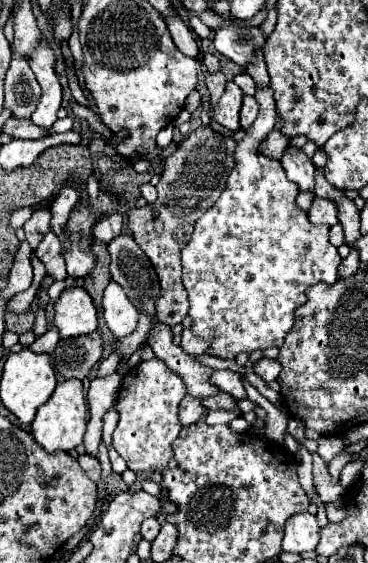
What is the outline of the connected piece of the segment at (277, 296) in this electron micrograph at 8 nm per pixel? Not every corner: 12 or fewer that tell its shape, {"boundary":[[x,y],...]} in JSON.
{"boundary":[[272,88],[182,252],[208,354],[282,346],[342,262],[260,154]]}

